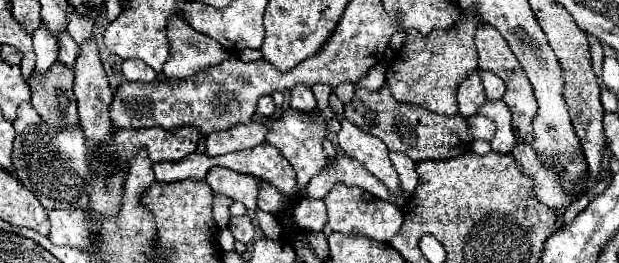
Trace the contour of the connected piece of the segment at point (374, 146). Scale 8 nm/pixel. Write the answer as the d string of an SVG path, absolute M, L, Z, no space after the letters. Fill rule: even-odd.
M342 121L342 129L338 133L338 145L344 149L350 157L358 159L372 175L376 175L392 193L400 193L398 175L392 167L392 161L388 157L388 147L382 139L372 137L370 133L364 133L350 121Z

